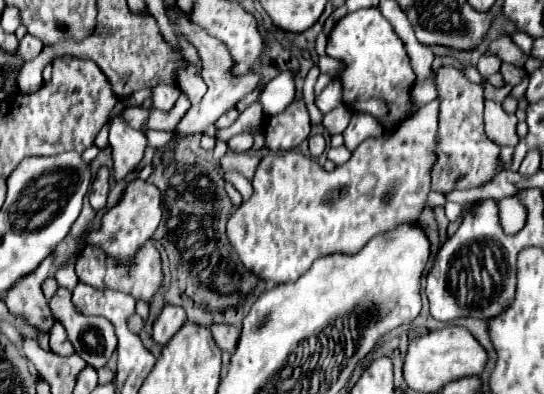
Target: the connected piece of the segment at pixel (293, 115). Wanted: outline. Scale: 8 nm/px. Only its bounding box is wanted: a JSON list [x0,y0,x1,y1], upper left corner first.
[266,100,310,152]

